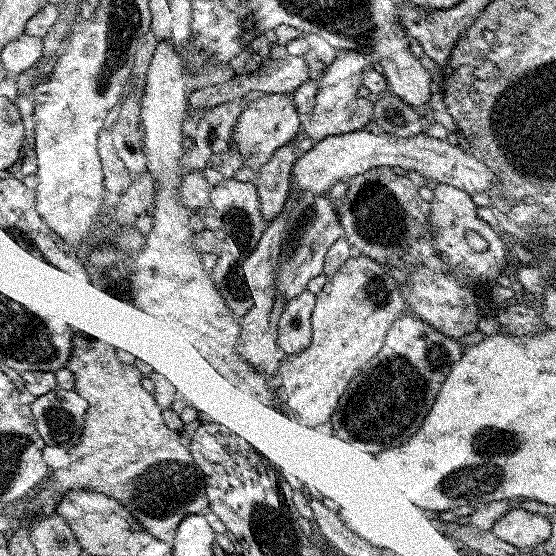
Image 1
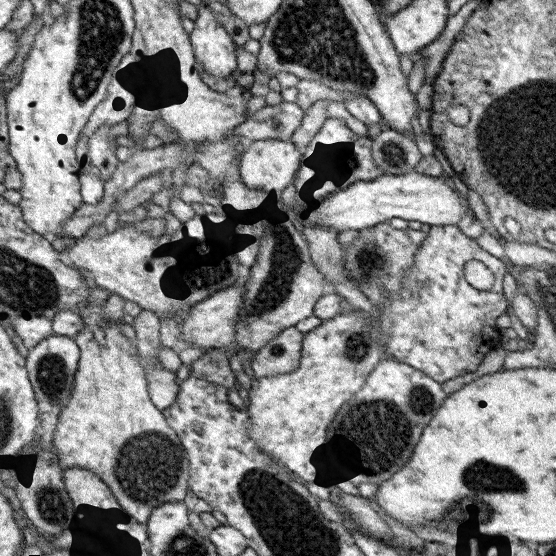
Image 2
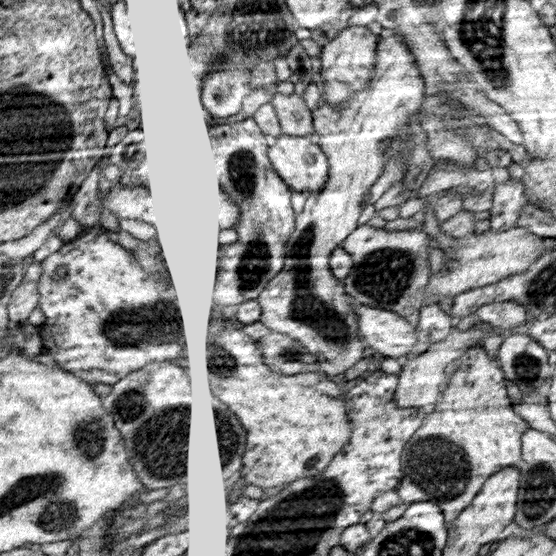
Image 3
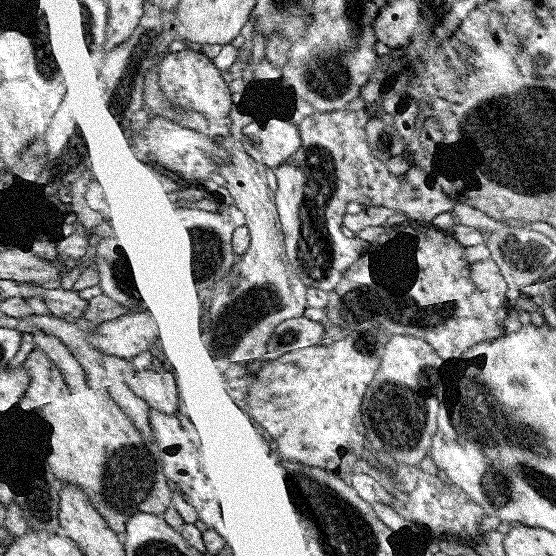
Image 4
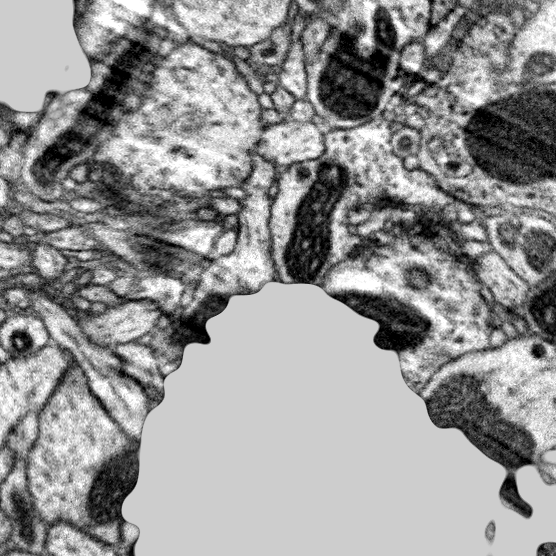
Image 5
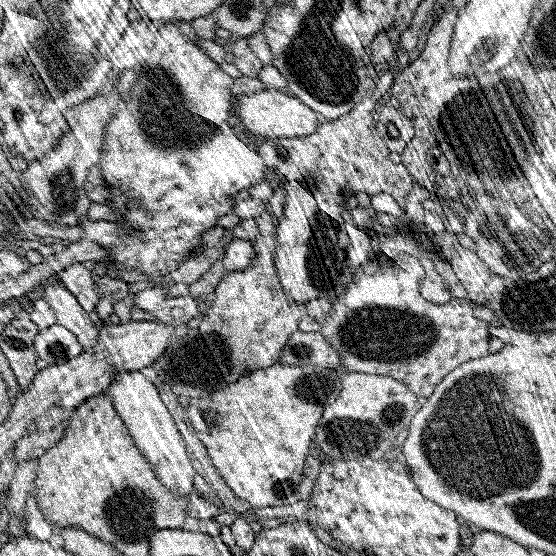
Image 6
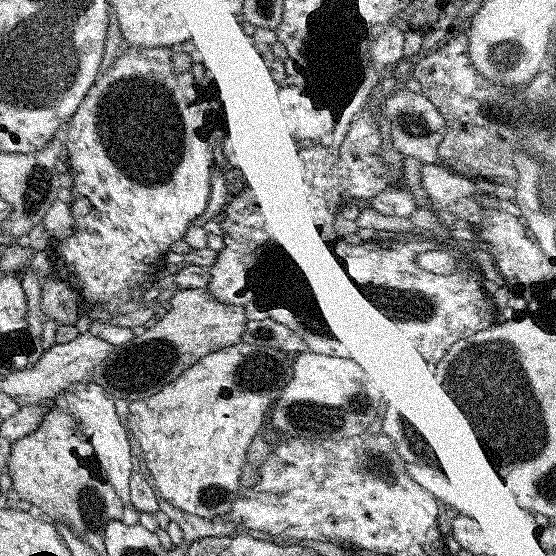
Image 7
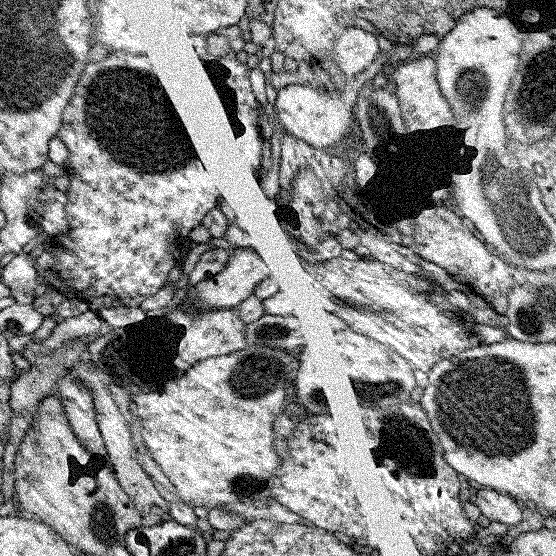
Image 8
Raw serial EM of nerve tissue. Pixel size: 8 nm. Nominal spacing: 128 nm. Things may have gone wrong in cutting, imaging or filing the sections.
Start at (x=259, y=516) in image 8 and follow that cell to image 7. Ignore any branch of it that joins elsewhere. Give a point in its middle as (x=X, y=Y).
(x=193, y=528)

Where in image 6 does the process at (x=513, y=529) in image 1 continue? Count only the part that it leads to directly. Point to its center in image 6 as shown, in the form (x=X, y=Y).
(x=492, y=552)

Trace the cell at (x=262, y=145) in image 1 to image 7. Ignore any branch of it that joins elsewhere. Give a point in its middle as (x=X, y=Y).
(x=296, y=112)

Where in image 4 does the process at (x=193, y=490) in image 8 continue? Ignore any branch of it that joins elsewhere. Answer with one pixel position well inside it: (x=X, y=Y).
(x=314, y=397)

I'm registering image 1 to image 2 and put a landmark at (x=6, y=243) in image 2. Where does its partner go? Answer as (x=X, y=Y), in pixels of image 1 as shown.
(x=17, y=230)

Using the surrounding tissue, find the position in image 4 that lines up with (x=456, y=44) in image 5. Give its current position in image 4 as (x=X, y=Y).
(x=436, y=31)

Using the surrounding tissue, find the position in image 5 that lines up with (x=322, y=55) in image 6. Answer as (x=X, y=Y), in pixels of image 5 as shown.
(x=340, y=74)

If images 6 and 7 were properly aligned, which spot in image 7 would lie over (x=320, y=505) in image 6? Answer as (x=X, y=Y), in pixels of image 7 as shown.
(x=282, y=505)

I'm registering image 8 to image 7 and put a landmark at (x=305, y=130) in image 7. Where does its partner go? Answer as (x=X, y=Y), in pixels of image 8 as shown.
(x=303, y=139)

